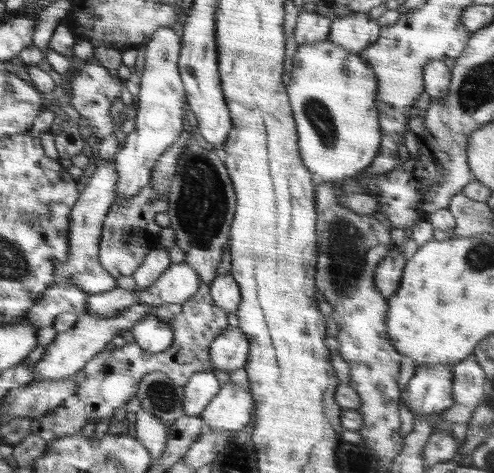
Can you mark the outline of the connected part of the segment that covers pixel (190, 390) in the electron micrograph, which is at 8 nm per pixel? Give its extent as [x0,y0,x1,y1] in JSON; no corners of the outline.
[183,369,221,416]

